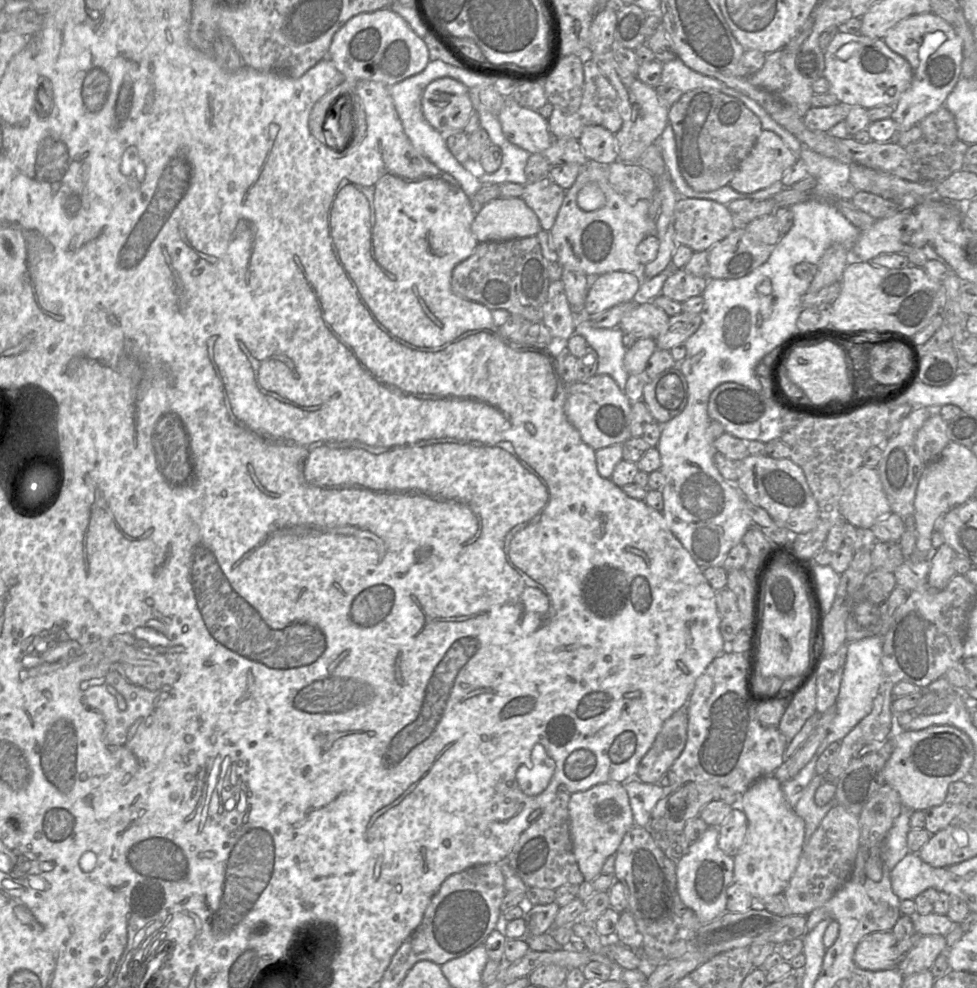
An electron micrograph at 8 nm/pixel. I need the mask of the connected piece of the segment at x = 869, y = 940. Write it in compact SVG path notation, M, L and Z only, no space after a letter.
M891 931L864 936L854 952L855 964L868 971L880 971L897 966L897 943Z

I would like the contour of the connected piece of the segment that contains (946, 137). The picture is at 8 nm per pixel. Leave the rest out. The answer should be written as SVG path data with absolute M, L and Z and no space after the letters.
M944 105L924 117L918 125L923 137L932 142L949 144L958 139L954 115Z

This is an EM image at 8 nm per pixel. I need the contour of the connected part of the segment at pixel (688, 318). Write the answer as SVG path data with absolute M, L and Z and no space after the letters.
M681 312L671 316L665 330L655 339L656 347L670 351L675 345L685 342L700 325L700 313Z

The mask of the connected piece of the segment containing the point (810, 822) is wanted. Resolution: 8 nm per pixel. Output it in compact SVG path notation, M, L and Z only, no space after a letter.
M816 774L794 807L795 813L805 821L804 844L809 841L810 837L816 831L826 814L838 805L835 798L824 806L817 806L815 804L815 792L818 787L824 783L824 781L823 776Z

